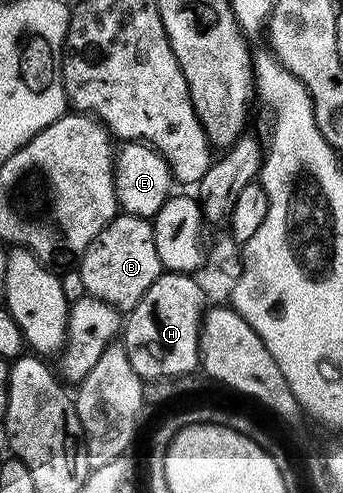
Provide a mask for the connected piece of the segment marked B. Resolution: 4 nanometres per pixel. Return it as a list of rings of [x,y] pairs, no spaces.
[[[119,212],[117,217],[106,224],[104,231],[100,231],[100,235],[88,243],[88,251],[84,251],[76,268],[80,279],[84,279],[84,287],[89,296],[119,311],[132,310],[164,272],[162,260],[156,251],[153,224],[147,218]]]

